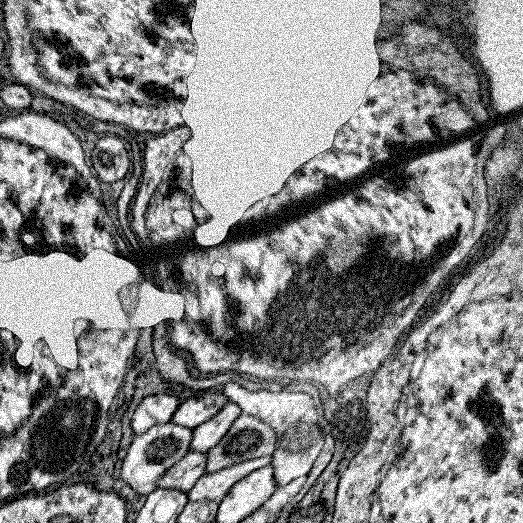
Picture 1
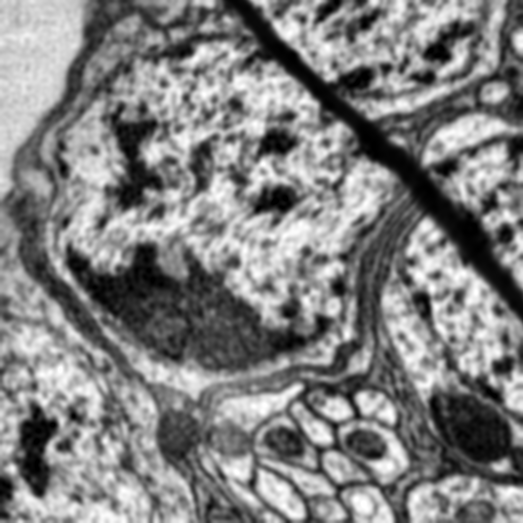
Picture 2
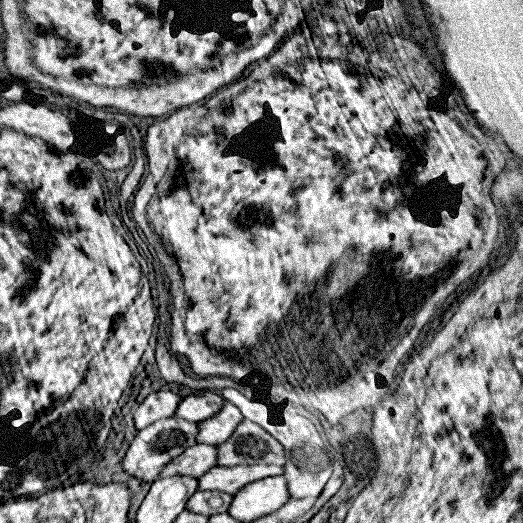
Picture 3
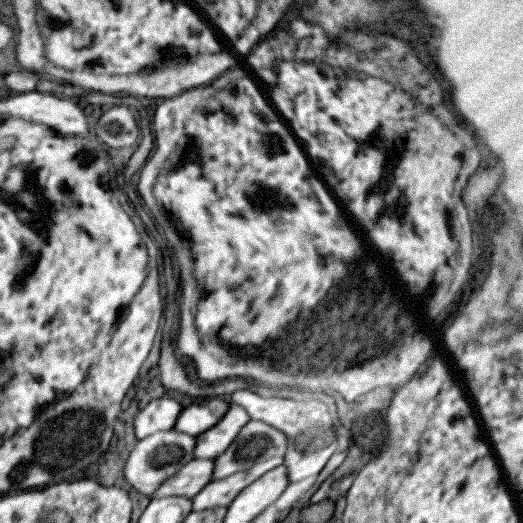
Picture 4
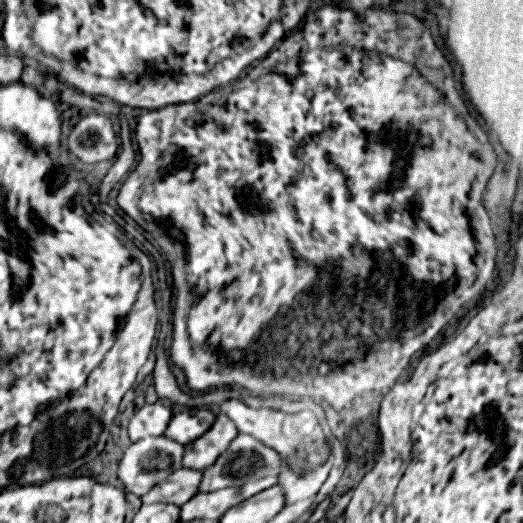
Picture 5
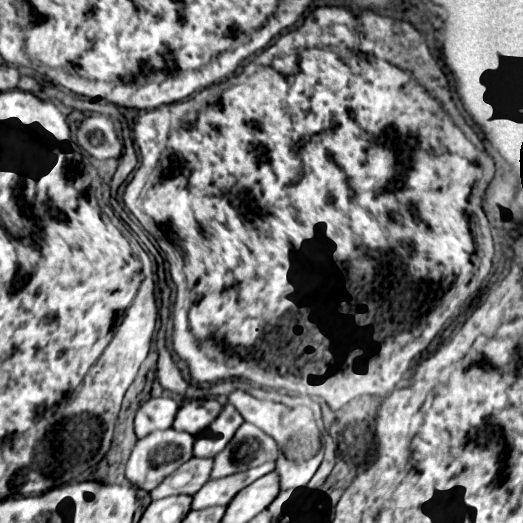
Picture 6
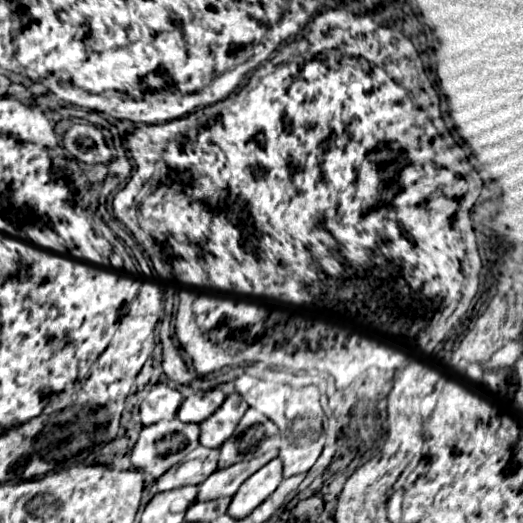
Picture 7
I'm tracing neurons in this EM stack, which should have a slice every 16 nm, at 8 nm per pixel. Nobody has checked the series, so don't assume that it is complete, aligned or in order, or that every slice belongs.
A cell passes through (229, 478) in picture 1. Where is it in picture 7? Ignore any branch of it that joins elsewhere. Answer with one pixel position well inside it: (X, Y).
(221, 484)

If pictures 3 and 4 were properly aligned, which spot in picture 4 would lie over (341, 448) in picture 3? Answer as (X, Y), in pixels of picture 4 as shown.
(350, 423)

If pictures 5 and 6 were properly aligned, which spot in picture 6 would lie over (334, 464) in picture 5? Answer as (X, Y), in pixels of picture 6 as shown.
(324, 458)

